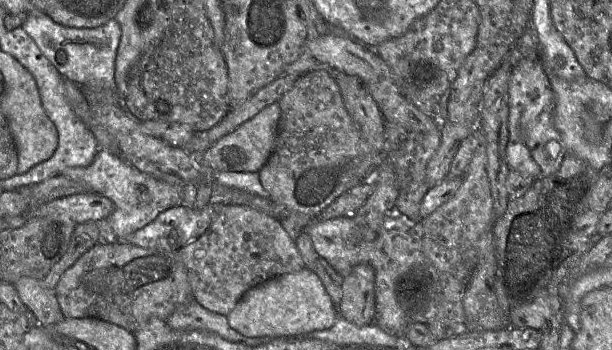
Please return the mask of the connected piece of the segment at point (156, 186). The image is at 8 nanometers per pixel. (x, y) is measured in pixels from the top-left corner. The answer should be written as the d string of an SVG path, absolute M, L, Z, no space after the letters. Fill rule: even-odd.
M99 149L93 162L86 167L70 167L62 174L69 179L86 184L93 192L106 196L113 204L111 214L100 223L102 241L121 241L151 223L168 208L183 205L183 187L159 180L139 171L121 155Z

